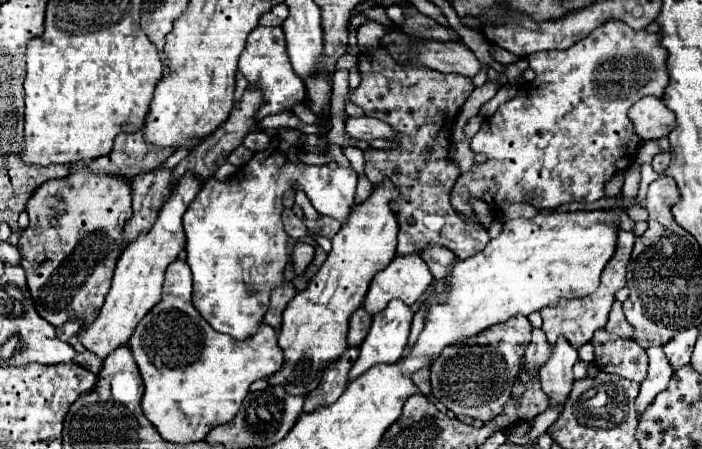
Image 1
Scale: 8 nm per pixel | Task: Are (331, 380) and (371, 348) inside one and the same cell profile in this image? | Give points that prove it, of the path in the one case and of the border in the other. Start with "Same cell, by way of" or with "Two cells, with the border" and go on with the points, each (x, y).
Two cells, with the border (349, 382), (348, 375), (350, 369), (354, 366), (356, 359), (358, 359), (359, 357), (359, 348)

